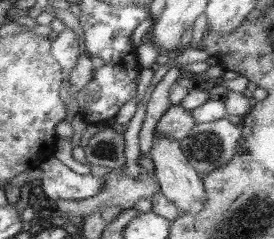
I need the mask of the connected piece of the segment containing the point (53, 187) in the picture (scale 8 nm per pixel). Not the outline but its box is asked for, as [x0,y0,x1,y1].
[40,156,104,200]

